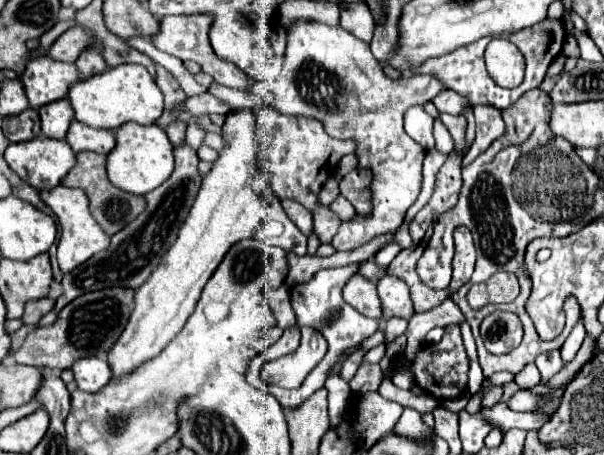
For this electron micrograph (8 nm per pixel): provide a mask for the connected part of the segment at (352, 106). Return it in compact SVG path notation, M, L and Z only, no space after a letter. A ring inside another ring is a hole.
M295 20L287 30L287 50L283 70L273 82L257 82L253 90L241 92L225 88L217 82L209 86L209 94L223 100L231 110L245 106L269 104L281 114L309 116L325 124L325 132L339 140L355 140L357 168L371 170L371 214L355 214L343 222L333 238L335 250L353 250L387 232L397 232L405 212L415 204L421 192L421 166L425 150L407 136L403 114L415 104L433 100L445 86L433 76L411 76L391 80L383 74L381 64L371 54L367 42L341 26L321 22Z

